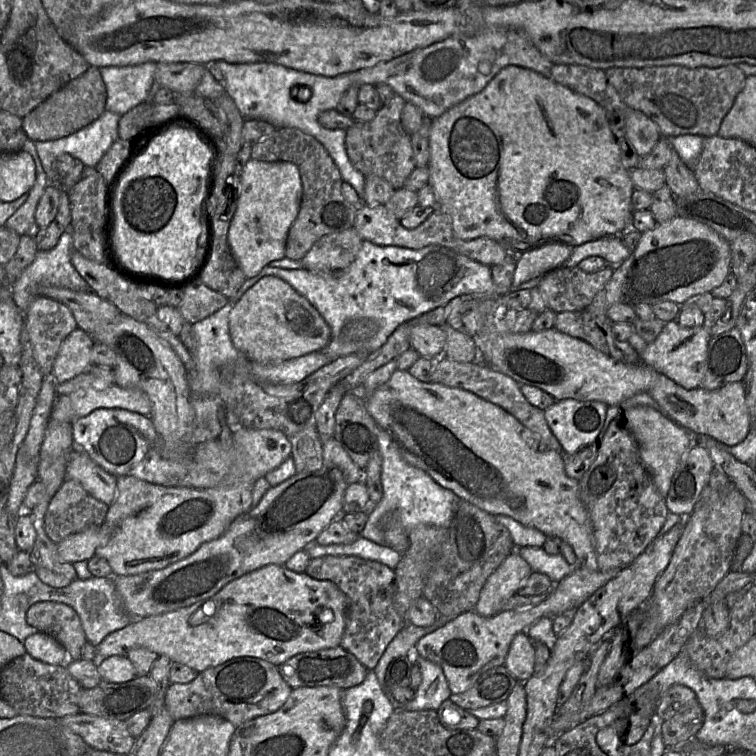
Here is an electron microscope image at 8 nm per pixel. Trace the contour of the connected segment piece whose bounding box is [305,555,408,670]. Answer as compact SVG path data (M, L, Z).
M326 555L321 557L312 558L309 560L308 566L305 570L305 573L309 575L310 577L317 579L317 580L328 580L333 582L341 591L346 595L347 597L347 623L345 626L345 630L343 633L343 636L341 638L339 646L345 649L346 651L353 654L360 663L363 664L365 668L368 670L374 669L381 656L385 652L386 648L390 644L390 642L395 638L395 636L399 633L399 631L406 625L407 623L407 616L406 619L402 618L394 606L394 597L396 593L396 585L395 585L395 573L394 570L388 567L387 565L381 564L376 561L366 560L362 559L356 556L332 556L332 555Z

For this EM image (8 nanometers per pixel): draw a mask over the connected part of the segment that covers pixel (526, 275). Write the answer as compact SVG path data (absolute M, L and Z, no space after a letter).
M547 243L517 255L511 291L516 291L515 288L524 282L563 266L573 248L563 243Z

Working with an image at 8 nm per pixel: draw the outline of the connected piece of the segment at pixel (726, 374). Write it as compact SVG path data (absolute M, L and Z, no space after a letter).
M737 327L711 337L707 347L705 373L700 388L716 390L726 384L741 382L747 371L747 355Z

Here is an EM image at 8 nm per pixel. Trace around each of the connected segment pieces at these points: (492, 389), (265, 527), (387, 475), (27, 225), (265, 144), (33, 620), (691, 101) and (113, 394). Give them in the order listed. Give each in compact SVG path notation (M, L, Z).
M443 355L433 361L432 382L447 387L469 391L480 398L491 402L514 416L523 426L537 434L540 440L551 450L562 453L557 438L551 432L545 419L544 410L531 405L520 390L520 384L509 376L496 371L488 365L473 361L460 363L447 359Z
M332 436L322 443L323 465L315 471L305 471L270 487L260 502L248 512L237 517L218 538L205 542L189 556L165 568L142 574L113 576L126 611L131 619L143 619L190 606L218 593L225 585L240 576L267 565L282 565L297 551L316 543L318 535L335 519L340 519L343 497L347 487L362 482L363 470L359 468Z
M380 429L378 441L383 497L375 508L368 511L368 521L360 535L385 545L384 532L390 521L399 521L407 532L419 525L448 527L459 497L437 484L424 471L407 463L385 430Z
M33 158L36 165L36 179L33 187L27 193L26 201L11 215L6 222L6 227L18 235L32 233L36 229L35 211L38 202L50 184L49 178L42 169L39 158Z
M277 128L273 134L252 145L251 159L265 162L286 161L299 168L302 199L297 218L287 236L285 257L301 260L323 236L354 226L359 206L345 200L341 191L341 173L325 147L315 137L297 128Z
M54 601L38 602L29 608L26 619L28 624L57 640L66 650L68 658L71 660L81 658L82 648L87 640L80 618L72 607Z
M681 65L612 67L605 73L623 102L655 122L662 137L717 135L723 118L733 106L746 79L746 75L736 65L717 68L688 68Z
M113 384L102 389L89 387L68 395L57 394L51 411L50 420L71 423L74 420L84 417L92 411L100 408L124 409L150 417L152 404L147 394L140 389L122 388L117 384Z

